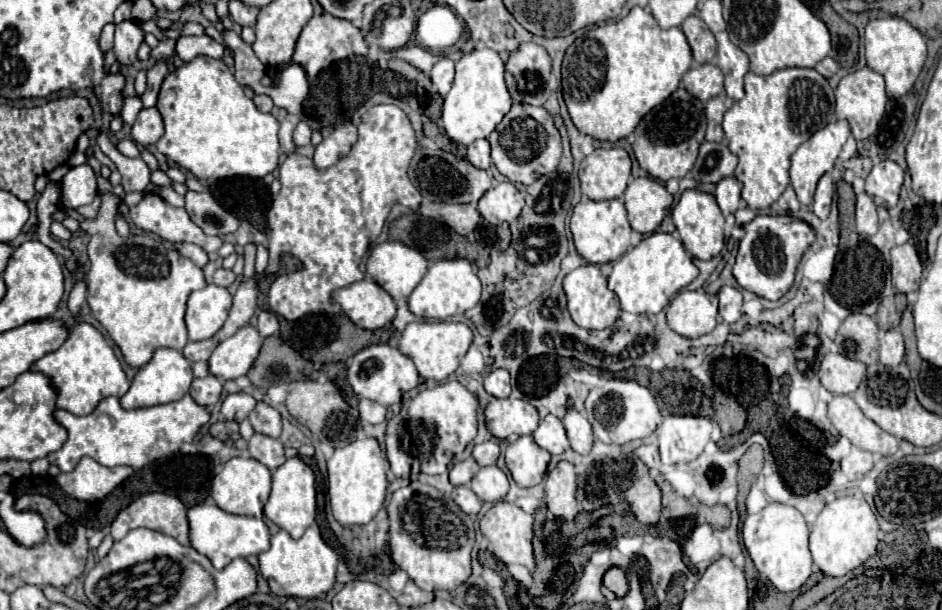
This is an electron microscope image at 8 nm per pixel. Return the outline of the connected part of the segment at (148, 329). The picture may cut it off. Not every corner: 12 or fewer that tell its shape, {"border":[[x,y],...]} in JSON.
{"border":[[100,194],[92,316],[132,368],[188,342],[202,270],[150,234],[122,238]]}

